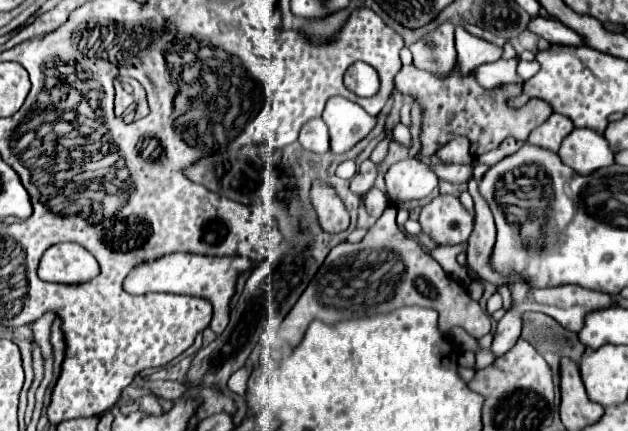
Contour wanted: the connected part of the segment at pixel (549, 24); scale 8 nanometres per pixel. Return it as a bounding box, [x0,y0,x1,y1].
[528,18,586,46]

